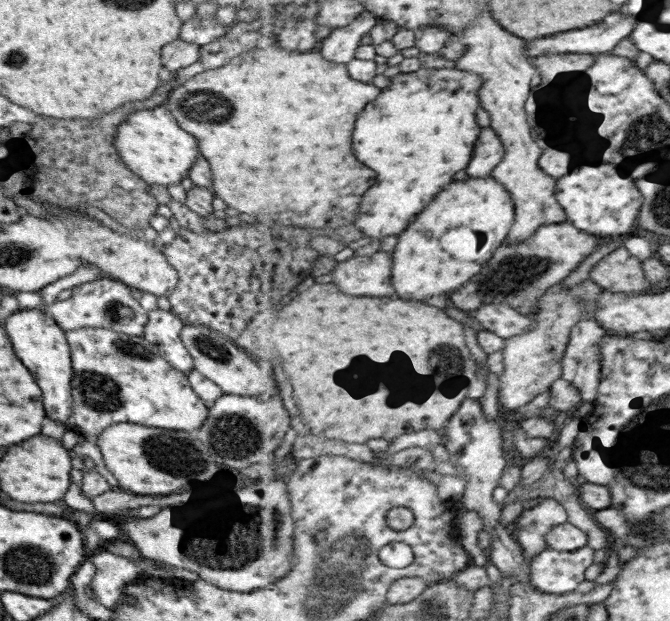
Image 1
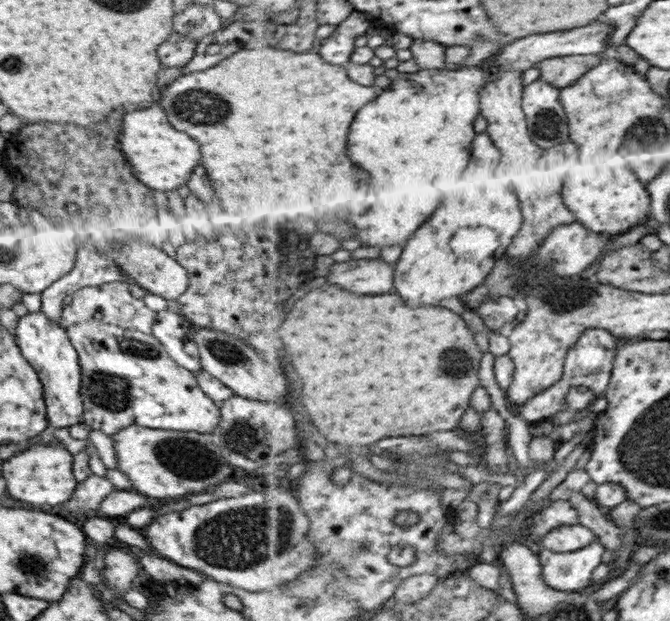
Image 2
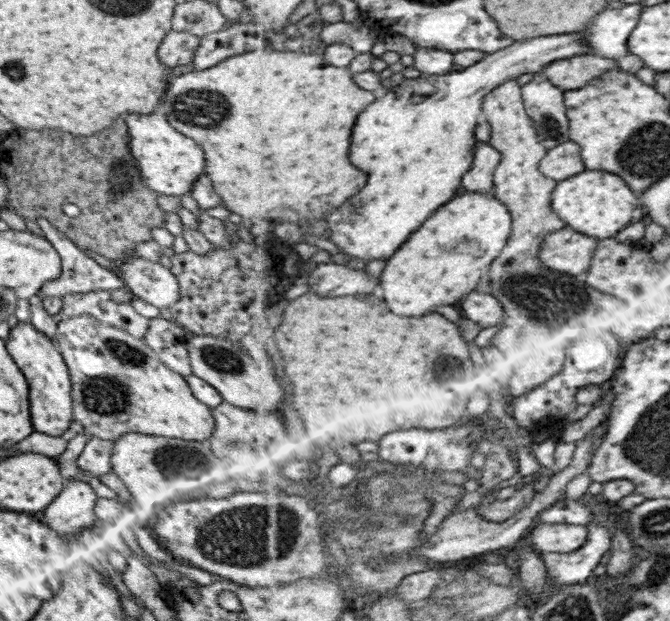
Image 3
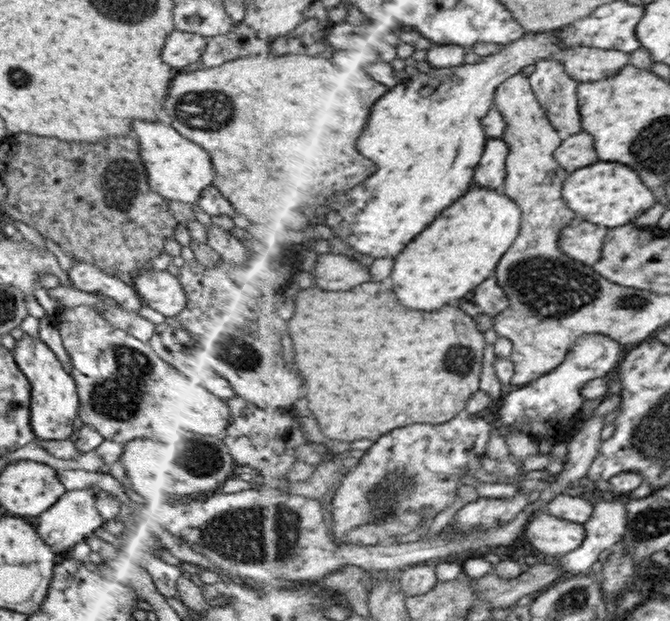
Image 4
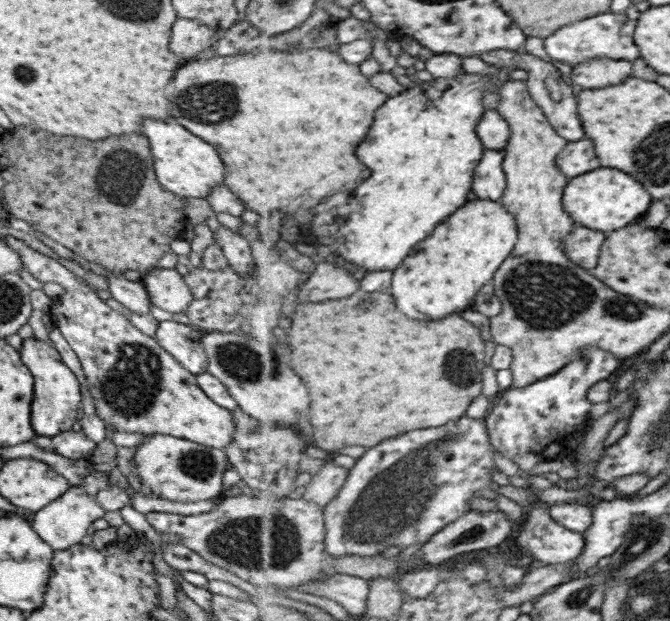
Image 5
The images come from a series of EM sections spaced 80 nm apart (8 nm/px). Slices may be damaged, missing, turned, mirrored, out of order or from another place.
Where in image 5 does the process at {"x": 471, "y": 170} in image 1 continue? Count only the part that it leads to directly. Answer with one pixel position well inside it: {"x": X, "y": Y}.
{"x": 492, "y": 184}

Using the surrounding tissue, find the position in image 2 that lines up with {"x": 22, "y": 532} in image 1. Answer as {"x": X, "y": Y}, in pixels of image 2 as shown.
{"x": 28, "y": 531}

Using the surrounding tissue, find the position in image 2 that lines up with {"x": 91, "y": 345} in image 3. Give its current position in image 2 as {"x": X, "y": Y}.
{"x": 103, "y": 341}

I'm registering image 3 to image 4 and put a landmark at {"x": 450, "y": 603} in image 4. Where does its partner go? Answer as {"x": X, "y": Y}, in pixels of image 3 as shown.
{"x": 453, "y": 606}

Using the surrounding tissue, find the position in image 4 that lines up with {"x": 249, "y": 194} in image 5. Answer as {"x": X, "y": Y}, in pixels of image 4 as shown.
{"x": 246, "y": 200}

